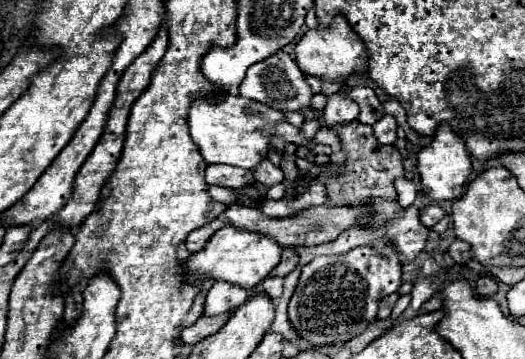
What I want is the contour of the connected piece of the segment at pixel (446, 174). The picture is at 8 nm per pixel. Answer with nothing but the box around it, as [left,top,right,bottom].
[417,123,471,201]

